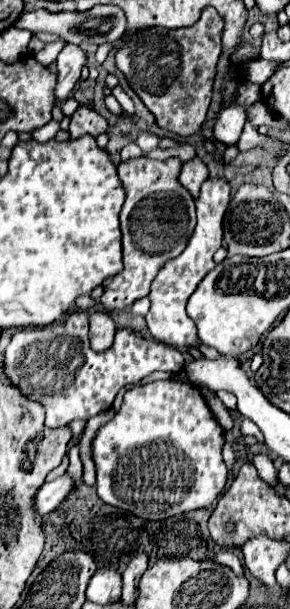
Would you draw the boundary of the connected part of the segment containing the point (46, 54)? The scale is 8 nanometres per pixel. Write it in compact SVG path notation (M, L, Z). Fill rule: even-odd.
M61 39L55 41L55 43L47 43L47 45L35 55L35 59L37 59L41 65L47 67L47 65L51 65L51 63L57 59L57 53L61 53L61 49L63 49L65 45L67 45L67 43L61 41Z

